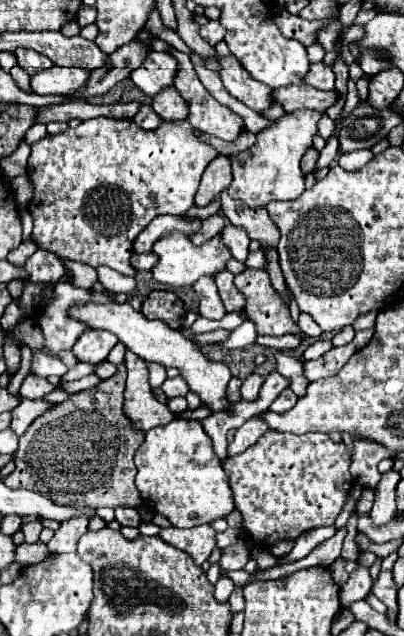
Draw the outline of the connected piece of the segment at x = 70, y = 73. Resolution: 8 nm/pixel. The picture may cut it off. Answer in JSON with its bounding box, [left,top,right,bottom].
[31,67,89,95]

